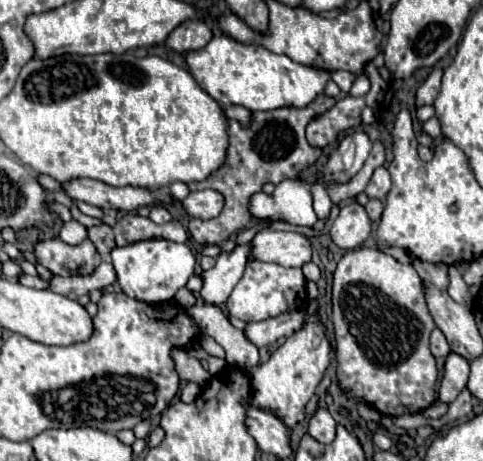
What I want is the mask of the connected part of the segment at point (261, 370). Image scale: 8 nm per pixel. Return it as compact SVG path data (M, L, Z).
M311 302L305 328L287 338L287 342L271 354L267 364L261 364L249 372L253 388L251 406L273 412L289 430L305 420L305 406L329 366L329 340L323 334L323 326L319 324L315 310L317 304Z

